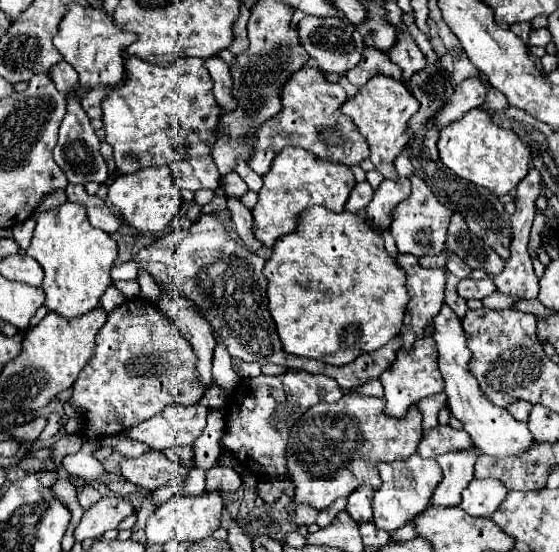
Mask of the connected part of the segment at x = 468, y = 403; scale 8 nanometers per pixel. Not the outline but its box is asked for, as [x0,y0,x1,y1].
[432,307,534,459]

